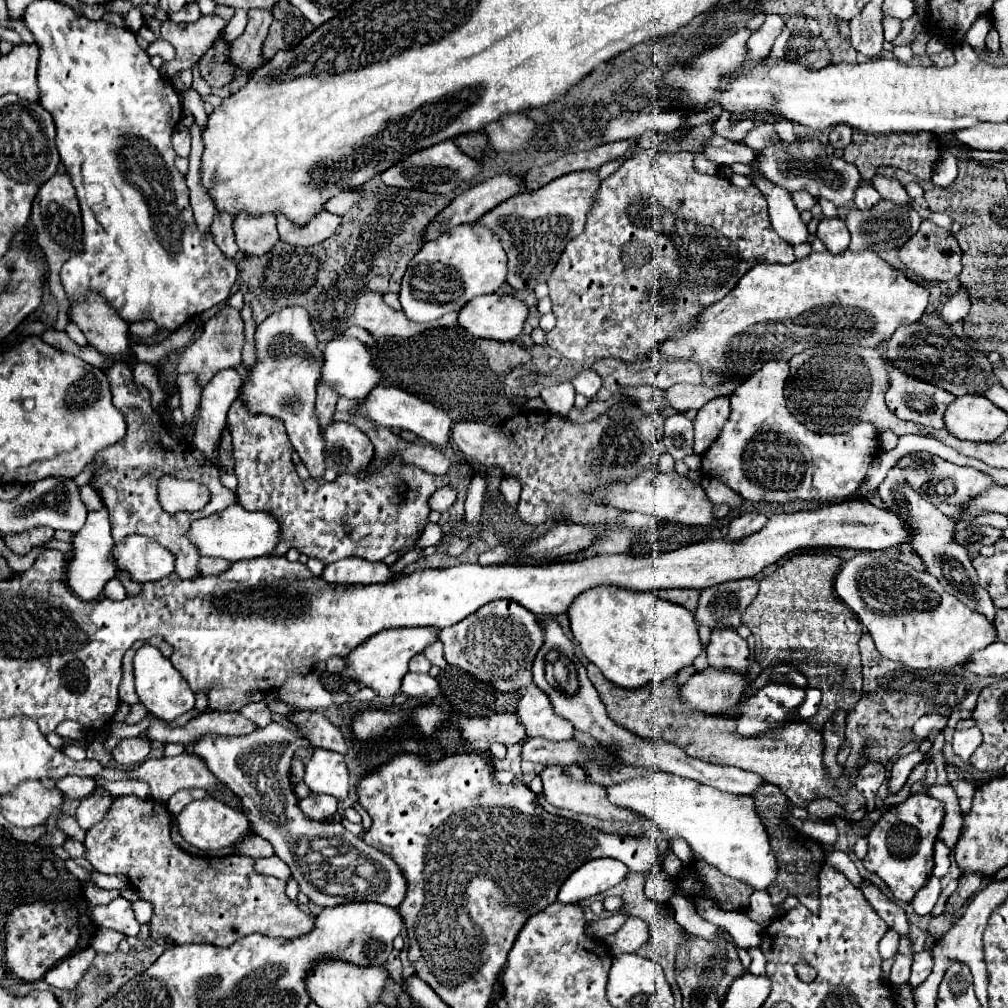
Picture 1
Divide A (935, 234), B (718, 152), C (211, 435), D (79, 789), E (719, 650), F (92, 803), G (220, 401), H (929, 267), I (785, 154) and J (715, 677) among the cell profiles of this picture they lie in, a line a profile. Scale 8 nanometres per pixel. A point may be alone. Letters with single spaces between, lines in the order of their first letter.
A H
B
C G
D
E
F
I
J

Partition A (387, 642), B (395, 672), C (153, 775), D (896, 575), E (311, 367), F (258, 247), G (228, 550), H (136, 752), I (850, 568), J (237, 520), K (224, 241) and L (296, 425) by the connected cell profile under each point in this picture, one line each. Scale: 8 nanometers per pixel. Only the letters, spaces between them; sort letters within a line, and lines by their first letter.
A B
C
D I
E L
F
G J
H
K

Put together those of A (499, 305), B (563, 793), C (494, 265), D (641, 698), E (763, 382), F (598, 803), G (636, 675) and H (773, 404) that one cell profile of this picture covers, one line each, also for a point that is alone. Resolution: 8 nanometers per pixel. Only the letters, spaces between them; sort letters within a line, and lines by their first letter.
A
B F
C
D
E H
G

